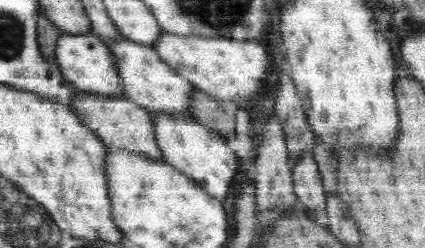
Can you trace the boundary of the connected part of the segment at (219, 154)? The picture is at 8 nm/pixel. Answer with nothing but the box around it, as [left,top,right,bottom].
[154,114,241,202]

